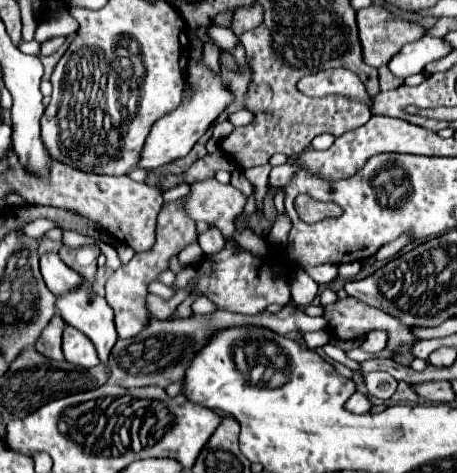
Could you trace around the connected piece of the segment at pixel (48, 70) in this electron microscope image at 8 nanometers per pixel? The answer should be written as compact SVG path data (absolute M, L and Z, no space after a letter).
M66 41L54 55L50 55L50 57L40 57L40 61L42 61L42 65L44 65L44 81L50 81L50 75L52 75L52 71L54 71L54 67L56 67L56 63L60 61L60 57L64 55L66 50L68 49L69 42Z

